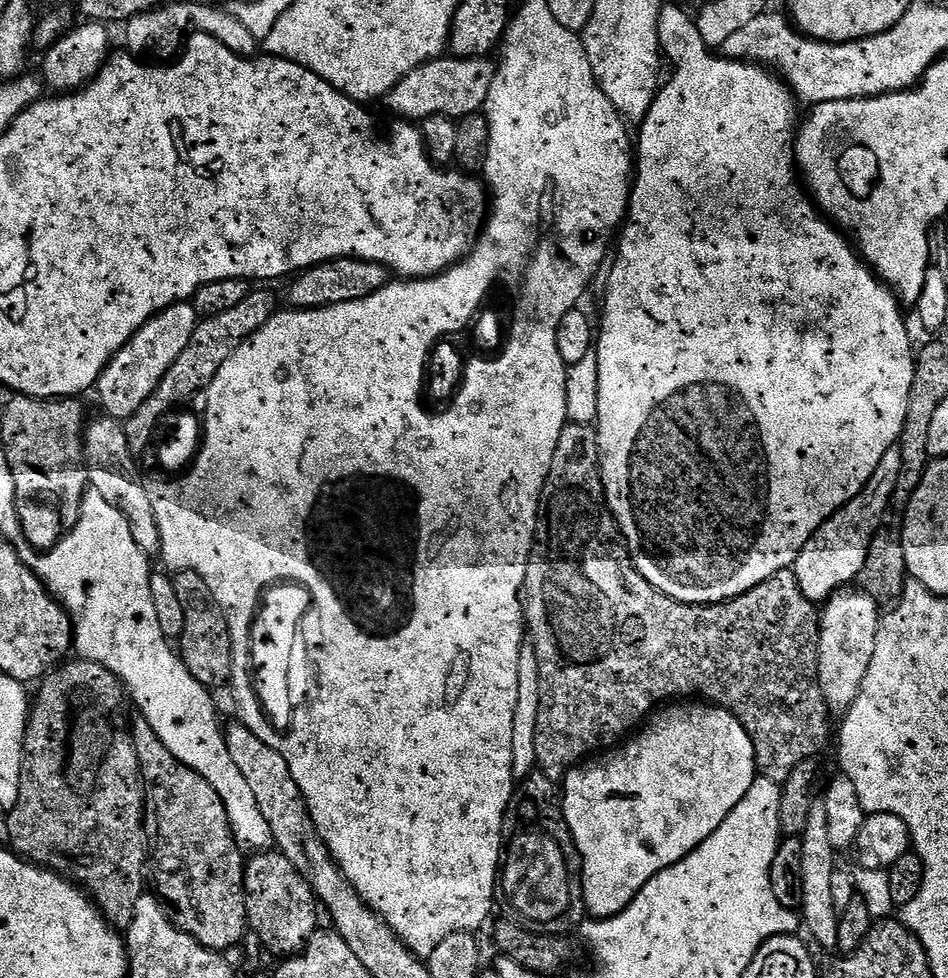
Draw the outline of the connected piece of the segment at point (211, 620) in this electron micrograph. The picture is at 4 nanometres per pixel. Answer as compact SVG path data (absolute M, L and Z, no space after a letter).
M177 572L172 576L174 590L178 593L178 602L182 602L182 634L178 641L178 655L186 670L201 686L217 690L232 679L232 639L224 611L218 606L210 586L197 572Z

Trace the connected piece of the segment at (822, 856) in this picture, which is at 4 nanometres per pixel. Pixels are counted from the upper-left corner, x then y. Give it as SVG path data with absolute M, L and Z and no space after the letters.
M823 802L812 805L803 835L799 837L802 846L802 902L798 912L802 917L803 927L818 943L830 950L836 948L838 942L838 926L840 913L834 906L834 897L830 895L830 881L838 870L836 857L838 851L830 842L830 832L827 829L827 810Z

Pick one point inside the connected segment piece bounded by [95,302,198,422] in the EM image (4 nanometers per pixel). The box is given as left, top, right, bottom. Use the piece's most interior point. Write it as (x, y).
(131, 377)

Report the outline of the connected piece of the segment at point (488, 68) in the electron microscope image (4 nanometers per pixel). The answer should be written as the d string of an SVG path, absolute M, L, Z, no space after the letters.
M441 58L418 66L406 74L386 97L397 117L409 122L422 122L431 116L475 116L487 105L490 86L496 77L497 65L491 59L461 60Z

